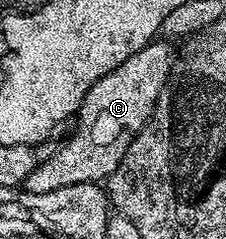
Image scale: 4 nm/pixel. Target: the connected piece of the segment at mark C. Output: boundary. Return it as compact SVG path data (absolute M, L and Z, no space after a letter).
M153 42L138 50L138 54L126 58L122 66L110 70L110 74L98 78L98 82L90 86L75 117L76 133L67 137L53 156L37 163L24 180L23 191L46 194L62 186L104 182L118 170L122 154L126 154L133 138L148 125L164 85L174 71L172 48L160 43Z

